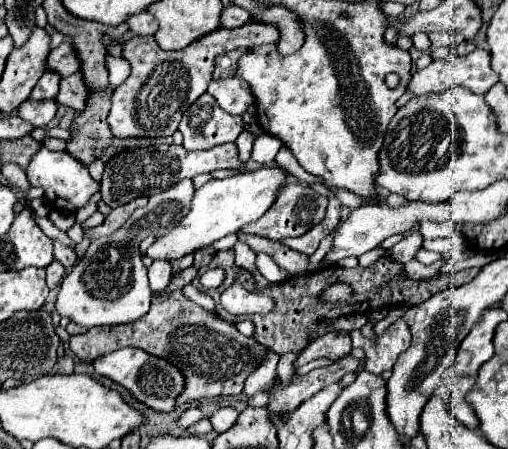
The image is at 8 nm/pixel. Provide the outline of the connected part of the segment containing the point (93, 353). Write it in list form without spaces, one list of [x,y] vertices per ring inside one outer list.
[[[176,289],[166,297],[154,297],[148,315],[134,323],[92,327],[82,335],[70,337],[72,353],[76,353],[82,361],[94,361],[122,347],[138,347],[152,355],[166,357],[176,367],[182,367],[186,375],[186,391],[178,397],[178,403],[214,399],[220,395],[240,395],[246,377],[266,355],[266,347],[260,345],[254,337],[244,337],[234,327],[234,323],[222,321],[220,317],[204,311],[184,297],[182,289]]]

